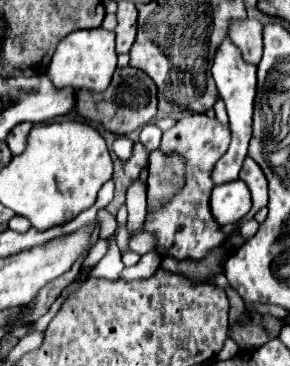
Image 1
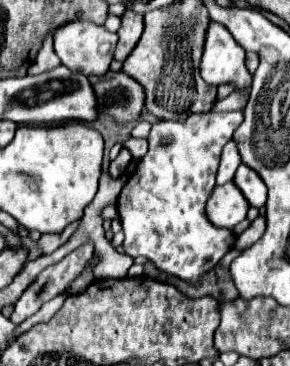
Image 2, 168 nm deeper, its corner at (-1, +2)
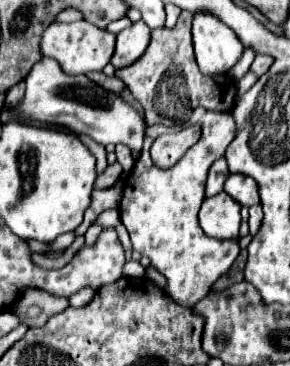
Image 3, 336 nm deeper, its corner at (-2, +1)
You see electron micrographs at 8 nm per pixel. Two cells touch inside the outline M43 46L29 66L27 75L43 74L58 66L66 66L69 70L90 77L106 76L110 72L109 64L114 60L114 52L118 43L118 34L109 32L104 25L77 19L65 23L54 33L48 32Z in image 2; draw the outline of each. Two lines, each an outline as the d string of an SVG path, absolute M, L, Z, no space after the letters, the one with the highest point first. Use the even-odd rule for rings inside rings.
M77 19L60 26L53 34L55 54L61 65L69 70L90 77L106 76L110 72L109 64L114 60L118 43L118 34L109 32L104 25Z
M48 32L43 41L43 46L41 46L41 50L37 56L35 56L35 60L33 60L33 64L27 68L27 75L35 76L40 73L43 74L45 71L54 70L56 67L61 66L60 58L58 58L59 56L57 56L54 51L54 39L52 34L52 32Z

